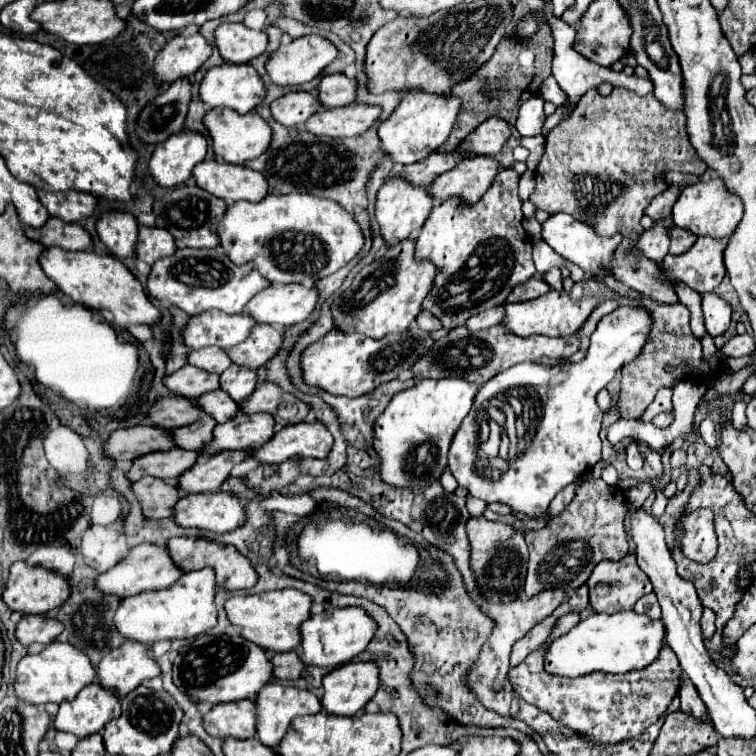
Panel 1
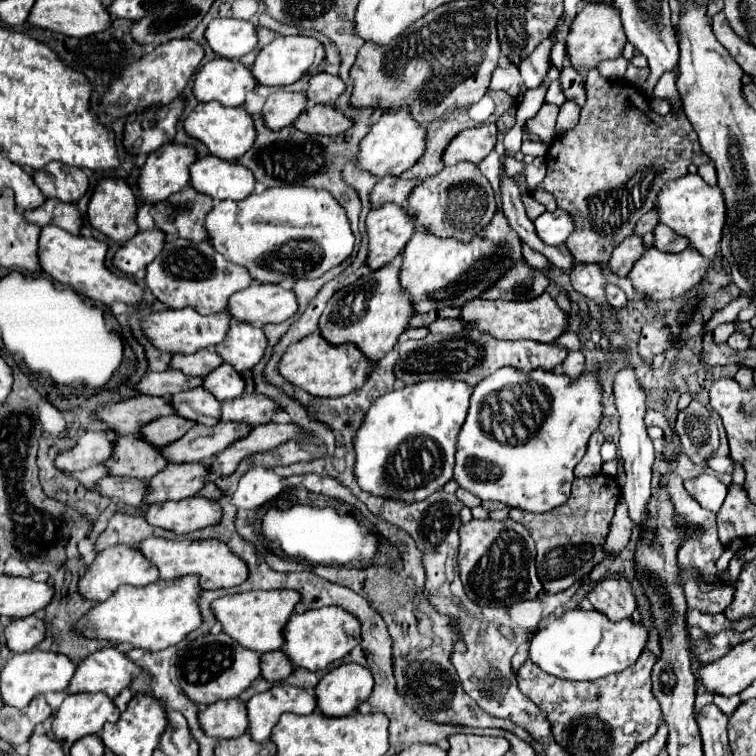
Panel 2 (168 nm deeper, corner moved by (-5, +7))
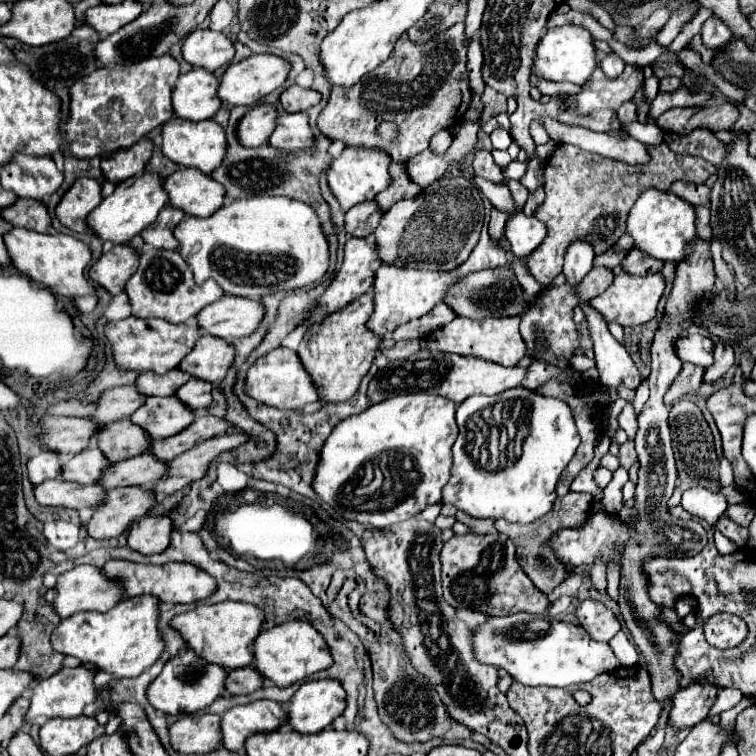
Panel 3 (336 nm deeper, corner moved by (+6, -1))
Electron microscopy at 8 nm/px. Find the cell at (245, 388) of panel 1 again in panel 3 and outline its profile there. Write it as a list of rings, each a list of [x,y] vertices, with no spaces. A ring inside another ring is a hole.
[[[189,379],[175,391],[175,397],[191,411],[197,411],[205,409],[211,403],[211,389],[213,389],[211,383],[205,383],[201,379]]]

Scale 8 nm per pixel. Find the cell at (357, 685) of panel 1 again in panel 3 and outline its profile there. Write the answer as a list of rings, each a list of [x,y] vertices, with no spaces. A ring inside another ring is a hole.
[[[333,679],[305,681],[287,705],[287,723],[297,733],[319,733],[345,709],[345,691]]]

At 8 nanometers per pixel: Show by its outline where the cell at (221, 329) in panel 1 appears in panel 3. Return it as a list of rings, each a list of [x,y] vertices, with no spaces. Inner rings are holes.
[[[125,317],[121,321],[105,323],[105,337],[111,343],[111,355],[119,369],[127,371],[153,371],[153,373],[167,373],[175,369],[181,359],[193,349],[195,341],[201,337],[201,329],[197,323],[165,323],[163,319],[135,319]]]

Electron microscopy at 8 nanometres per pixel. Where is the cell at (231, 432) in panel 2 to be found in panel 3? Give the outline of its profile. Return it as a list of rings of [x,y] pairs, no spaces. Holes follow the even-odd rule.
[[[137,455],[133,459],[125,459],[121,463],[109,465],[97,485],[113,489],[113,487],[151,487],[155,485],[161,475],[165,475],[167,467],[155,455]]]

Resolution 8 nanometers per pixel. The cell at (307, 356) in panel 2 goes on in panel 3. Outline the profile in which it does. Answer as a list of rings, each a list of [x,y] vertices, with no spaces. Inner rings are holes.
[[[285,347],[269,351],[267,355],[259,357],[247,369],[245,391],[251,399],[255,399],[259,403],[265,403],[269,407],[277,407],[277,409],[301,409],[309,403],[319,401],[319,391],[311,383],[307,371],[303,369],[303,365],[297,357],[297,353],[293,353],[291,349],[285,349]]]

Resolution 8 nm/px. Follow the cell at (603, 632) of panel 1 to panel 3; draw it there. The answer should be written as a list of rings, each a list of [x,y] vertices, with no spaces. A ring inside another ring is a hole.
[[[531,613],[489,617],[483,625],[477,625],[473,629],[473,655],[479,663],[501,667],[515,681],[529,687],[569,687],[593,681],[593,677],[619,667],[611,647],[607,643],[593,641],[581,625]]]

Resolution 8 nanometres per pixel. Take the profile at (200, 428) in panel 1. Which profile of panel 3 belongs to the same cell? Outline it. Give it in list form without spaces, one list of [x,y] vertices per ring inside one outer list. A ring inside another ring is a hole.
[[[129,419],[99,427],[95,433],[95,445],[103,451],[109,463],[141,455],[149,443],[149,435],[145,435],[145,431],[135,427]]]

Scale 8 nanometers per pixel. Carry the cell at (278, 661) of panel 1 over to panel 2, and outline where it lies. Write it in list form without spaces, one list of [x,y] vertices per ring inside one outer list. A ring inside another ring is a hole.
[[[272,651],[272,653],[262,653],[262,677],[268,681],[282,681],[290,675],[294,669],[288,659],[284,659],[282,651]]]

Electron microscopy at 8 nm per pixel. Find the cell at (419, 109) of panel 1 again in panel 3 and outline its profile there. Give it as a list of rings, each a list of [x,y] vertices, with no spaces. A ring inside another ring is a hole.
[[[347,147],[343,153],[333,159],[327,169],[327,183],[333,197],[339,201],[341,211],[349,211],[353,205],[363,201],[371,201],[379,191],[383,191],[391,181],[389,175],[389,157],[381,149],[365,149],[365,147]]]

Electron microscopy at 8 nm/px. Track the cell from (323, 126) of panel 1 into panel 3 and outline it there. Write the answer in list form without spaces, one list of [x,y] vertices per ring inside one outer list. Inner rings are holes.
[[[287,113],[277,119],[275,131],[269,137],[269,145],[281,151],[307,149],[313,143],[313,135],[305,113]]]

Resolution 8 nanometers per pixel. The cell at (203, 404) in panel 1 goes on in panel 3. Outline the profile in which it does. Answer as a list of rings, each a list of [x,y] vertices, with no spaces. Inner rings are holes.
[[[147,397],[145,403],[131,415],[131,421],[139,425],[151,439],[165,439],[177,435],[191,425],[195,413],[181,405],[177,397]]]

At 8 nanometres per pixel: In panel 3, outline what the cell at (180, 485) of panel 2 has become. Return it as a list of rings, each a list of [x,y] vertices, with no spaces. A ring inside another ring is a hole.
[[[117,487],[105,493],[105,503],[93,509],[93,515],[83,527],[89,537],[113,539],[123,533],[135,519],[143,517],[153,505],[157,497],[143,487]]]

